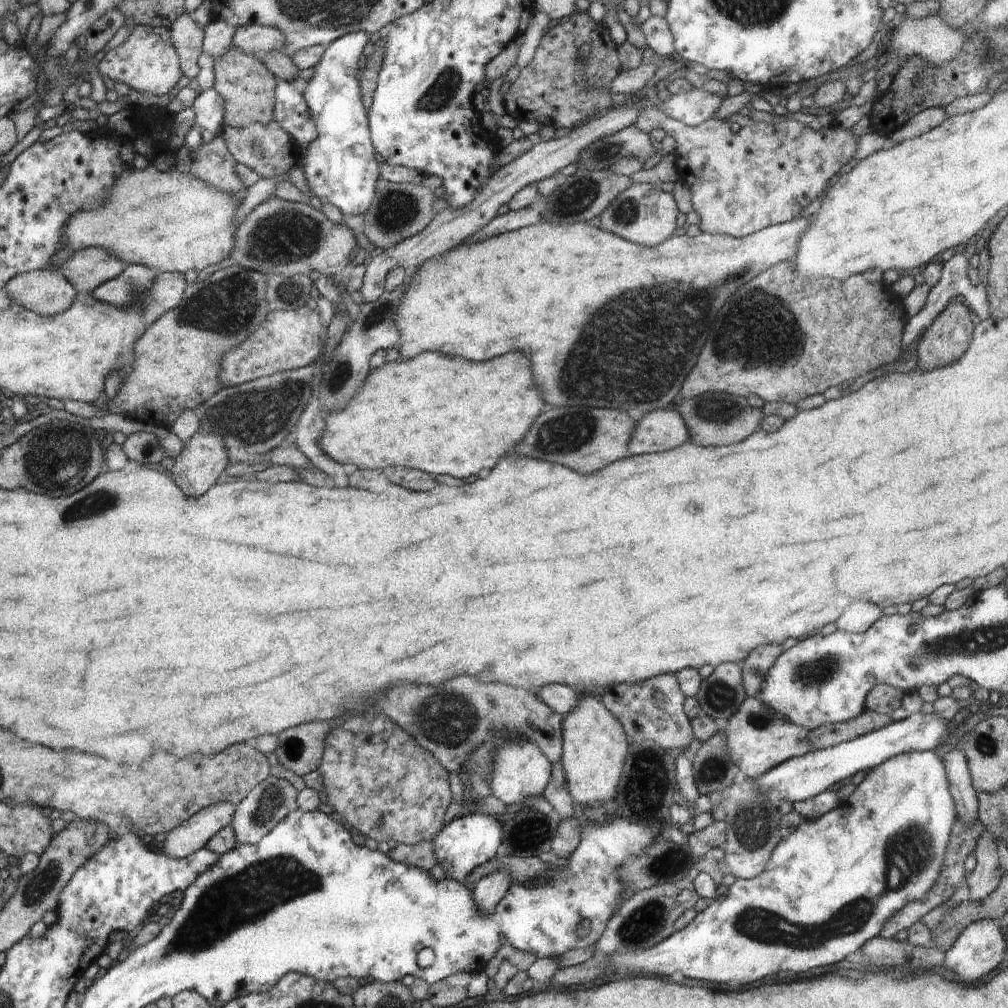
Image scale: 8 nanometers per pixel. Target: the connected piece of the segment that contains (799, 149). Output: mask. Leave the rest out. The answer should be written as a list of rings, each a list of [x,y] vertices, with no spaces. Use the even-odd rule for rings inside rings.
[[[649,93],[646,97],[639,97],[637,101],[642,102],[642,104],[640,104],[640,110],[642,110],[642,120],[636,119],[634,124],[637,126],[637,129],[644,131],[647,135],[651,130],[664,129],[666,134],[672,136],[672,138],[674,138],[674,140],[677,142],[677,169],[680,180],[690,186],[692,208],[699,216],[698,226],[700,230],[702,230],[703,233],[708,233],[711,235],[726,235],[736,238],[745,237],[751,235],[753,232],[762,230],[763,228],[778,223],[785,223],[786,221],[791,221],[796,217],[800,217],[802,215],[802,211],[804,211],[805,208],[813,202],[813,200],[816,200],[818,197],[822,198],[824,194],[826,194],[826,190],[828,190],[830,187],[830,183],[838,178],[838,174],[840,174],[842,166],[844,166],[846,162],[850,162],[850,160],[852,160],[852,157],[854,157],[854,154],[856,154],[856,146],[858,146],[859,137],[854,136],[854,133],[852,133],[850,129],[844,129],[837,125],[832,125],[831,127],[823,127],[822,129],[816,131],[807,124],[807,118],[805,119],[803,117],[789,117],[785,120],[785,122],[782,121],[778,124],[770,124],[759,121],[755,122],[754,125],[746,126],[746,128],[740,128],[738,132],[732,132],[732,130],[730,130],[730,124],[728,124],[726,120],[716,120],[715,117],[710,117],[708,120],[705,120],[696,126],[686,125],[679,120],[673,119],[666,113],[663,113],[655,105],[653,96],[649,97]]]

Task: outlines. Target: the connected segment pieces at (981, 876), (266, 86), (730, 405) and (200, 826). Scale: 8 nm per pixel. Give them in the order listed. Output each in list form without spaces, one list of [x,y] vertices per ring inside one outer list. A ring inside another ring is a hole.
[[[986,828],[977,840],[973,852],[976,867],[966,876],[971,901],[984,900],[1001,882],[1004,870],[1000,868],[996,843],[996,838]]]
[[[230,48],[223,55],[216,56],[214,72],[213,87],[225,100],[225,126],[240,128],[248,127],[252,123],[262,123],[266,126],[274,121],[276,80],[259,58]]]
[[[704,393],[679,399],[674,406],[689,432],[688,442],[702,444],[702,446],[726,446],[726,444],[742,442],[746,436],[750,436],[750,432],[760,428],[762,420],[762,408],[751,407],[746,397],[737,395]]]
[[[221,802],[198,811],[163,835],[164,854],[182,858],[204,848],[221,828],[231,824],[235,807],[231,802]]]

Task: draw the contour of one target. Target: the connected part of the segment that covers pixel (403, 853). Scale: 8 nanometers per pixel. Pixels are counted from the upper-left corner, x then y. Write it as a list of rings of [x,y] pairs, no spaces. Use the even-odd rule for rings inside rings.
[[[426,839],[413,845],[399,844],[387,854],[395,861],[430,871],[438,864],[434,850],[433,839]]]

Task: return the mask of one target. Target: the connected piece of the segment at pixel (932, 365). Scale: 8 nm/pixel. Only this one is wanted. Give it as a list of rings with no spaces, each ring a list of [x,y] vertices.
[[[949,303],[946,308],[932,321],[932,324],[923,332],[918,344],[917,366],[919,370],[931,371],[956,362],[970,346],[973,339],[975,324],[972,323],[966,303]]]

